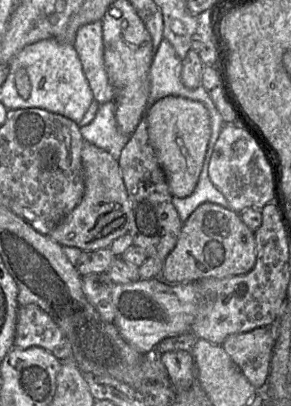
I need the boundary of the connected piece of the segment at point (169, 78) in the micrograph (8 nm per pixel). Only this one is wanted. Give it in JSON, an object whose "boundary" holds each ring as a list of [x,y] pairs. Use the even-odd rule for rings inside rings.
{"boundary":[[[163,38],[156,51],[150,71],[150,92],[148,107],[165,96],[180,96],[201,102],[209,112],[211,122],[210,147],[214,147],[219,130],[220,112],[209,94],[187,90],[181,81],[182,60],[171,43]]]}

